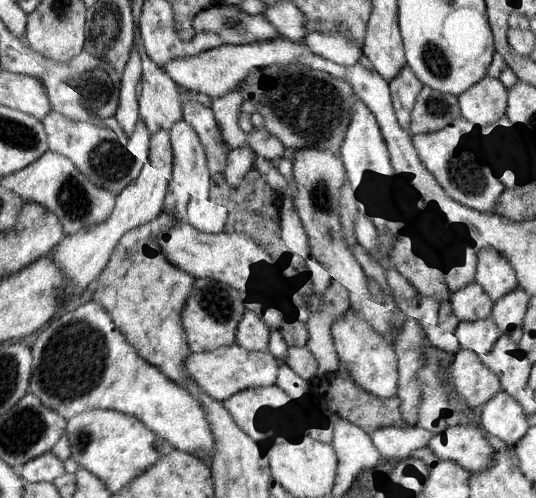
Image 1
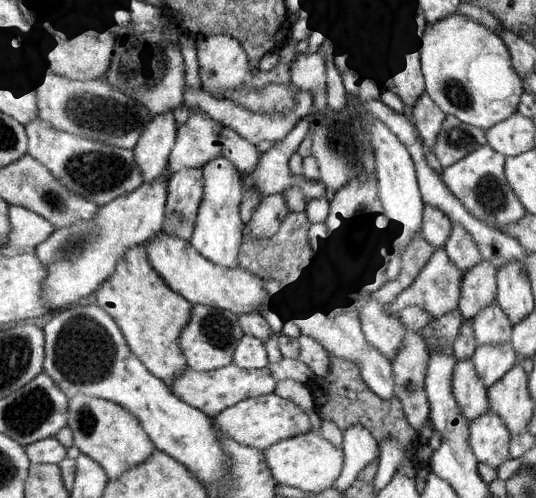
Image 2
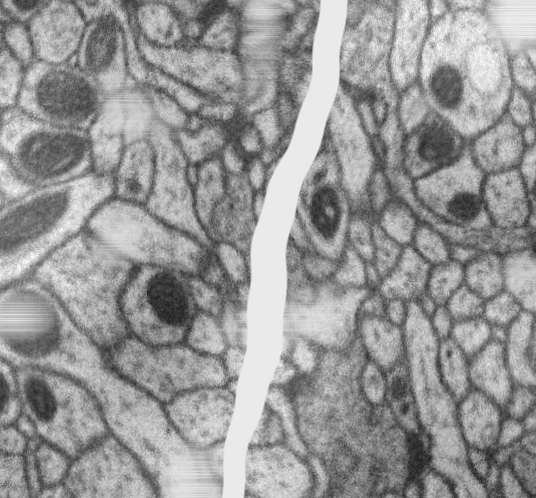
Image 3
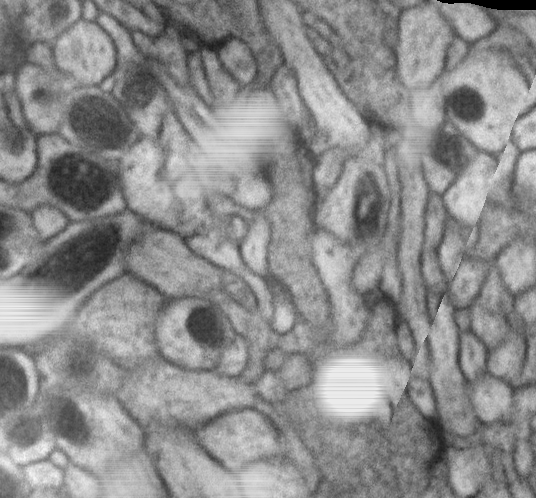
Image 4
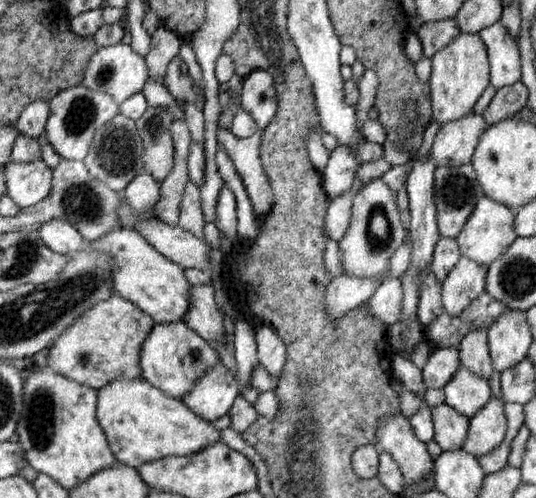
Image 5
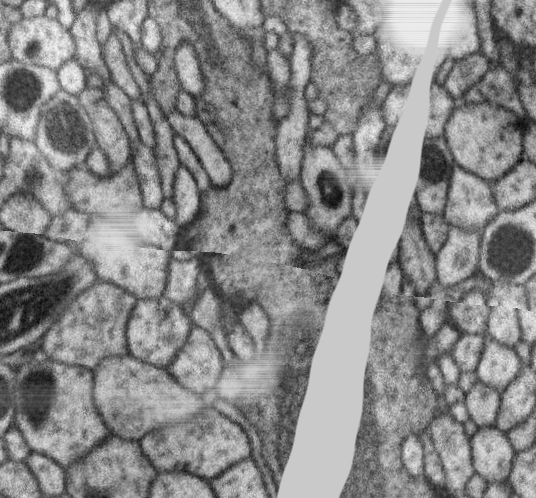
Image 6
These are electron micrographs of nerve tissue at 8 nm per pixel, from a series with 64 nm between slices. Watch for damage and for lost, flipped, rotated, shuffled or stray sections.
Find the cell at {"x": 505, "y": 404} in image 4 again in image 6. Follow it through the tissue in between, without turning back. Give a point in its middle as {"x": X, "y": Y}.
{"x": 492, "y": 452}

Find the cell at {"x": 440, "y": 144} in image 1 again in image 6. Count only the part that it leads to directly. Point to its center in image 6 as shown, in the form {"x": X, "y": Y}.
{"x": 471, "y": 204}

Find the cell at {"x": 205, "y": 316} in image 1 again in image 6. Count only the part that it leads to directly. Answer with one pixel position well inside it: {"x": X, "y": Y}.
{"x": 156, "y": 330}

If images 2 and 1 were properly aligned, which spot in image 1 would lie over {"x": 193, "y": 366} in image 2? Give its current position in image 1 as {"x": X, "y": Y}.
{"x": 191, "y": 345}

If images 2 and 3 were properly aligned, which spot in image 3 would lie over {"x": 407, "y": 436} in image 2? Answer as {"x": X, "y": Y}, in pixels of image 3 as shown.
{"x": 395, "y": 443}

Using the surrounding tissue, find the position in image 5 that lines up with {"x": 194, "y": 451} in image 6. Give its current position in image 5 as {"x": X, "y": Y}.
{"x": 189, "y": 480}

